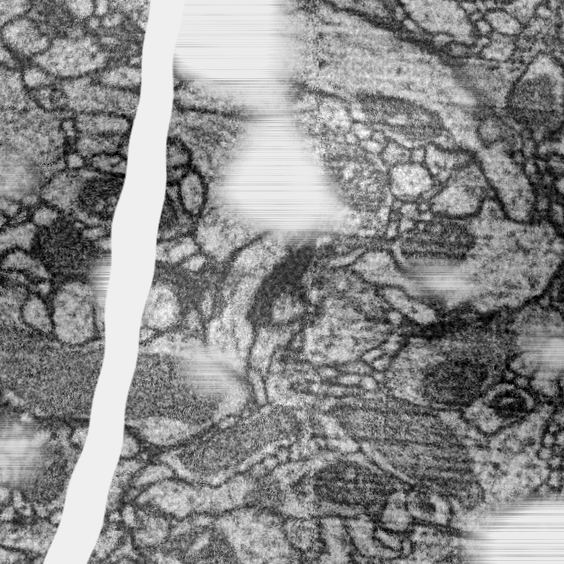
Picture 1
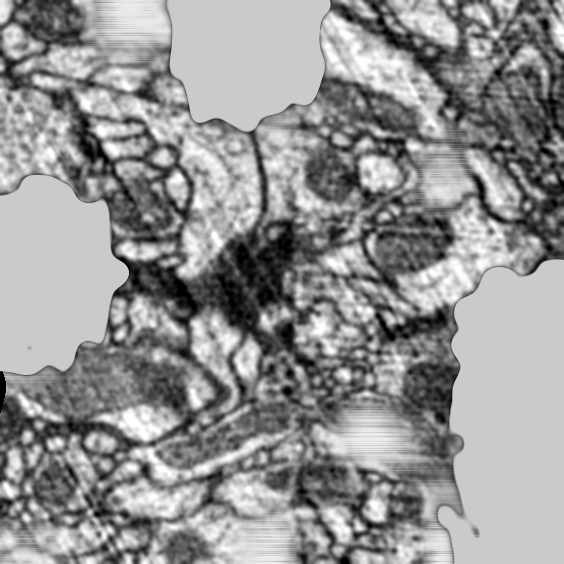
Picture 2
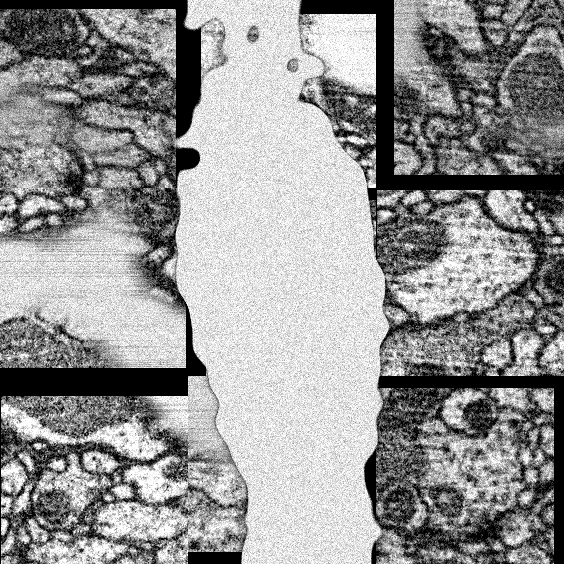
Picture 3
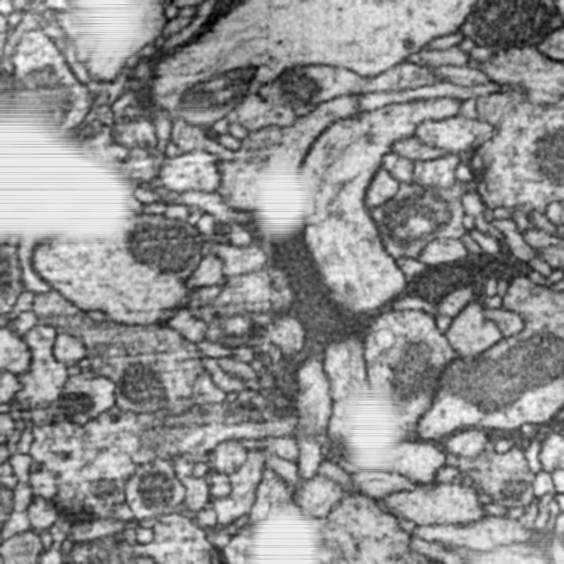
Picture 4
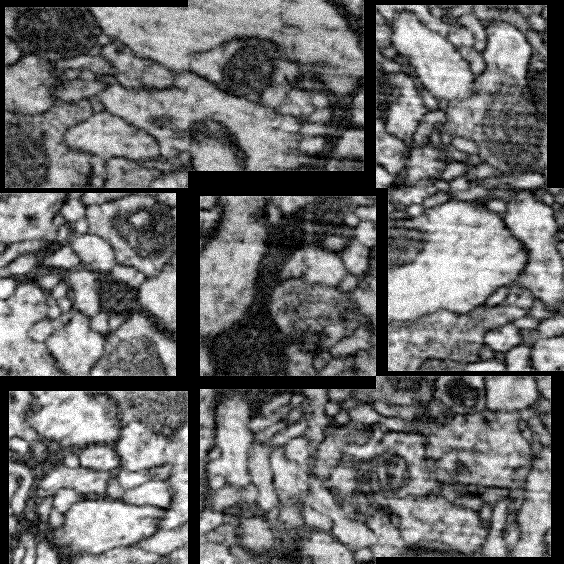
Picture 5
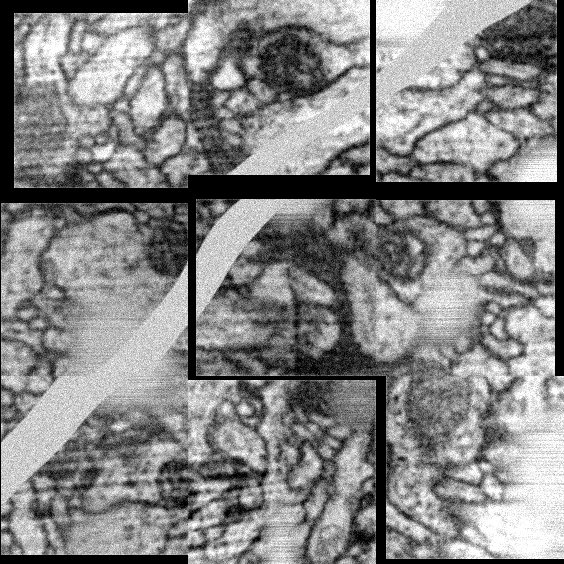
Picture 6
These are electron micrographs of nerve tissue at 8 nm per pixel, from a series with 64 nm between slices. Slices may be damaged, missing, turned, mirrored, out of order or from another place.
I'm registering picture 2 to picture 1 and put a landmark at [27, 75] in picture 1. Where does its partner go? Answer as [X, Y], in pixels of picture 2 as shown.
[33, 76]

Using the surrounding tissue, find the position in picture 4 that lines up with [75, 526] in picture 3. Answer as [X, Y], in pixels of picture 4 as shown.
[489, 507]

